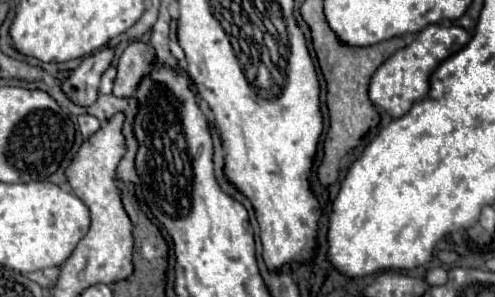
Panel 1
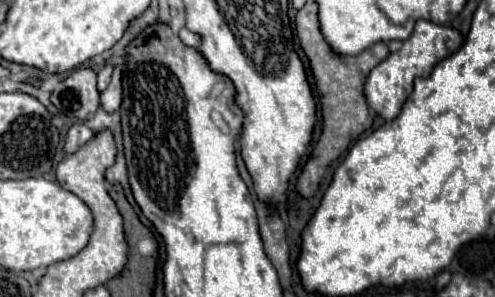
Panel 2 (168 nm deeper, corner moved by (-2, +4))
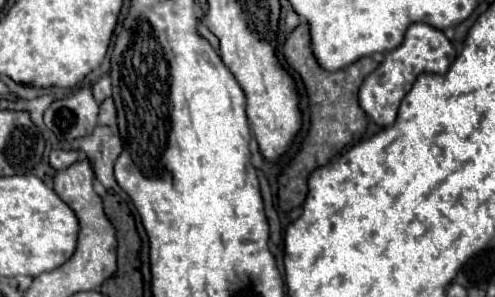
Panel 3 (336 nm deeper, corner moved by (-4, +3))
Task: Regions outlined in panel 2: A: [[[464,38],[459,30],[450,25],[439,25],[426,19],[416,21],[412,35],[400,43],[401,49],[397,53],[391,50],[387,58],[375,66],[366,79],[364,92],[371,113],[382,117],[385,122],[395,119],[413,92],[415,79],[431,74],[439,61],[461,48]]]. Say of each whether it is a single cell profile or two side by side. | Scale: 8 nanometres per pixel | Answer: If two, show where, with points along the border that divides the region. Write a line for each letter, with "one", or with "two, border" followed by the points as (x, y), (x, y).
A: one

